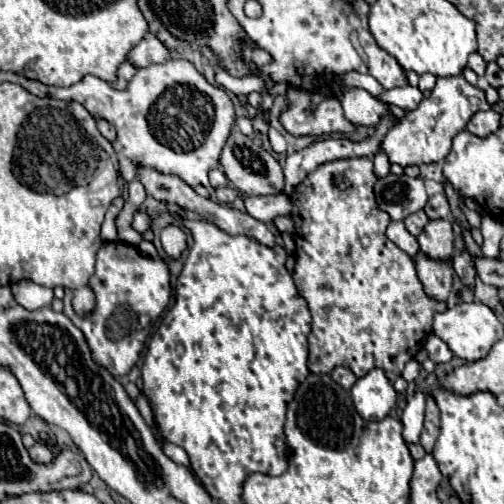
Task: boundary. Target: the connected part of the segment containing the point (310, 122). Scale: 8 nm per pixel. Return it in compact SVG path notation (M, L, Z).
M288 91L290 109L282 113L280 121L284 129L292 135L322 135L322 133L352 133L356 125L352 125L342 111L338 99L324 99L322 105L308 115L304 107L308 107L312 95L300 95L300 91Z

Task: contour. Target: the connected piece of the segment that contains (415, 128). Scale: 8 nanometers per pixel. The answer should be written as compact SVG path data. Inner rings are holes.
M462 75L440 77L432 91L438 91L438 97L422 99L418 109L408 111L406 117L386 133L382 151L388 155L390 163L398 163L406 167L406 165L442 161L452 147L452 139L466 129L466 123L470 121L470 117L478 111L490 109L490 105L486 103L484 91L470 85Z

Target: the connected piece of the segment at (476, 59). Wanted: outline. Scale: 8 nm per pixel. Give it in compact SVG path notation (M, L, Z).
M472 53L470 59L468 59L468 67L470 67L478 77L482 77L484 71L486 71L486 61L484 61L478 53Z

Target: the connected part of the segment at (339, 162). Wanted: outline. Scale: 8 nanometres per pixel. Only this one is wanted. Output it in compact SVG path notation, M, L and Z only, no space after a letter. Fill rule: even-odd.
M336 159L322 163L300 185L292 199L298 203L300 227L294 233L296 267L294 285L304 297L312 325L308 333L308 369L310 373L330 373L334 367L348 367L356 377L364 377L370 369L382 369L390 383L400 377L404 365L416 357L432 333L434 313L446 309L446 303L428 299L416 275L412 259L386 237L390 215L382 211L374 195L374 165L370 159Z

